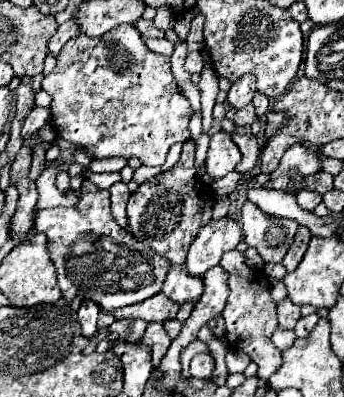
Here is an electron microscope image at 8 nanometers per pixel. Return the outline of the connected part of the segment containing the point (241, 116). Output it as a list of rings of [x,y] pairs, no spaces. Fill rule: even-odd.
[[[248,103],[244,109],[240,109],[234,117],[234,125],[242,127],[242,125],[250,125],[252,127],[252,133],[256,133],[260,129],[260,123],[258,123],[258,117],[256,117],[256,111],[254,111],[254,105]]]

